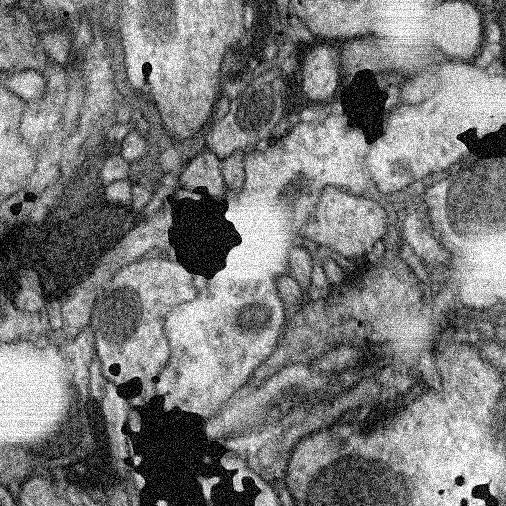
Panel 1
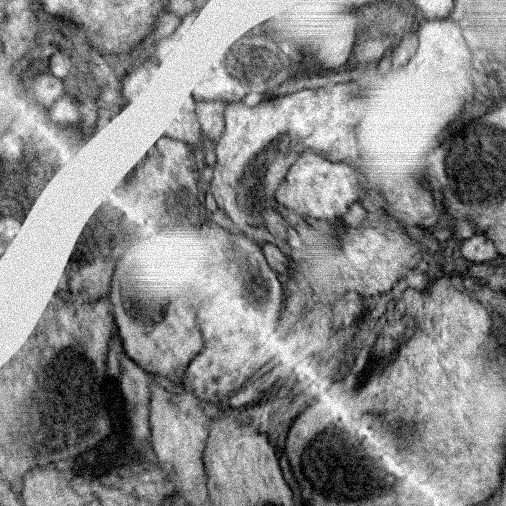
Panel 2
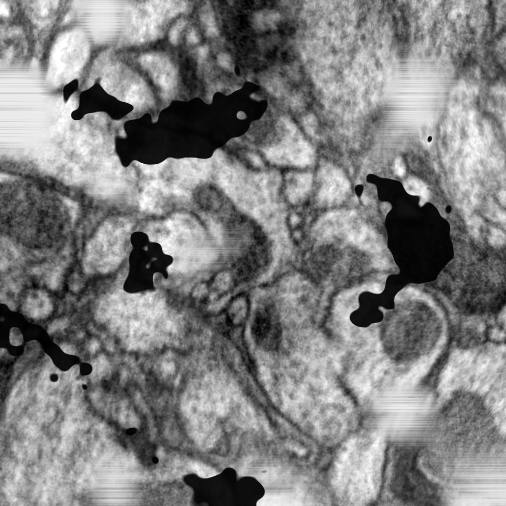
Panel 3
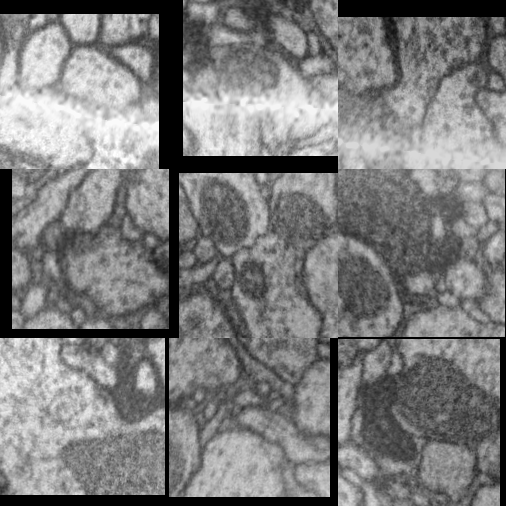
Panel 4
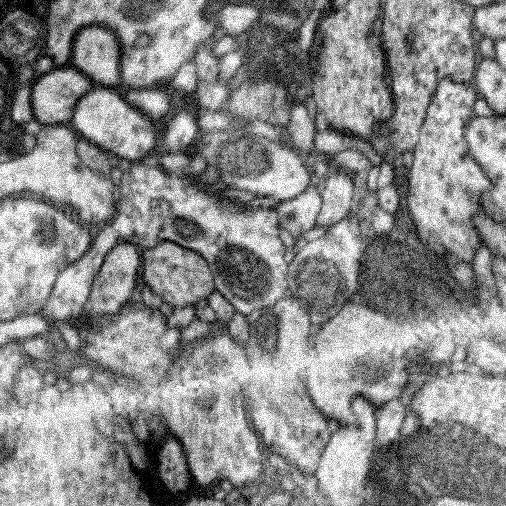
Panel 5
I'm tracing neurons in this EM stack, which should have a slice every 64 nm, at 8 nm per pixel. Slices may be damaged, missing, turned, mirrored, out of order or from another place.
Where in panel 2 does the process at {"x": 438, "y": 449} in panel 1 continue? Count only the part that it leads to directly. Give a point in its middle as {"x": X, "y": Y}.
{"x": 420, "y": 438}

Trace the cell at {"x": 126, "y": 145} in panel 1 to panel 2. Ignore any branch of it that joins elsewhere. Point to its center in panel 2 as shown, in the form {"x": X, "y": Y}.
{"x": 61, "y": 67}

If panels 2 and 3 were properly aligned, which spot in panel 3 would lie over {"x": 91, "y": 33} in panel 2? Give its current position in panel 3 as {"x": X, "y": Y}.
{"x": 367, "y": 131}

